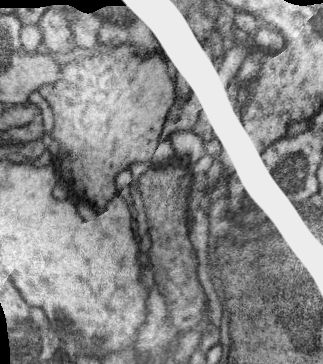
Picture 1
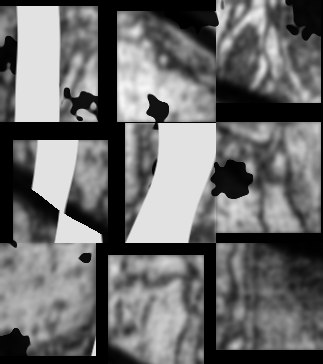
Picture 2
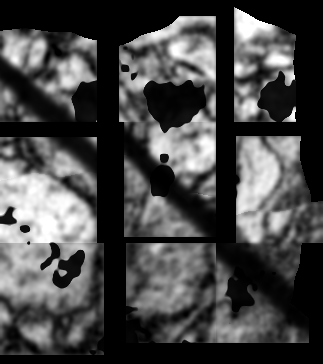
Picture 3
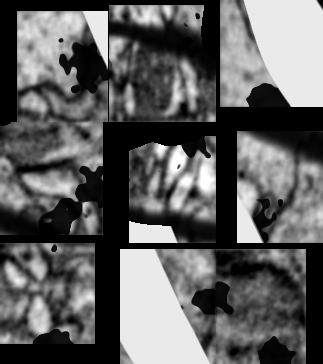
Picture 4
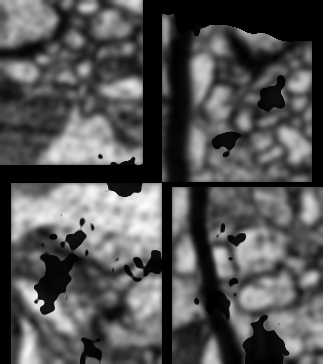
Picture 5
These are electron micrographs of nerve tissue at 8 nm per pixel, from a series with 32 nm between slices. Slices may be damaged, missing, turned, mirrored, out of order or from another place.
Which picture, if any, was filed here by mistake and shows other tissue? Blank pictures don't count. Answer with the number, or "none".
5

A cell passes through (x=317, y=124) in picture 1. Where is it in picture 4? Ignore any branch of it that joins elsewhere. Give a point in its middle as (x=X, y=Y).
(x=154, y=80)

